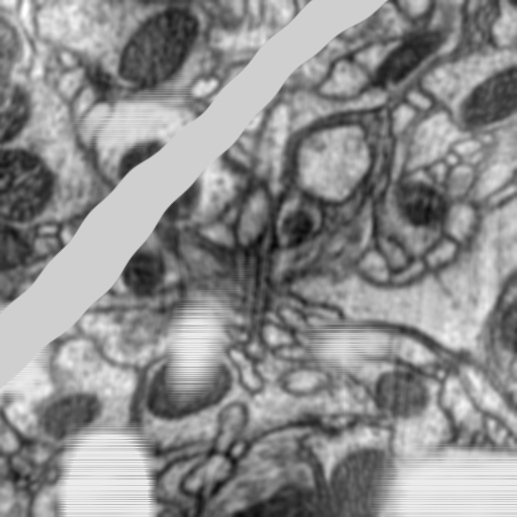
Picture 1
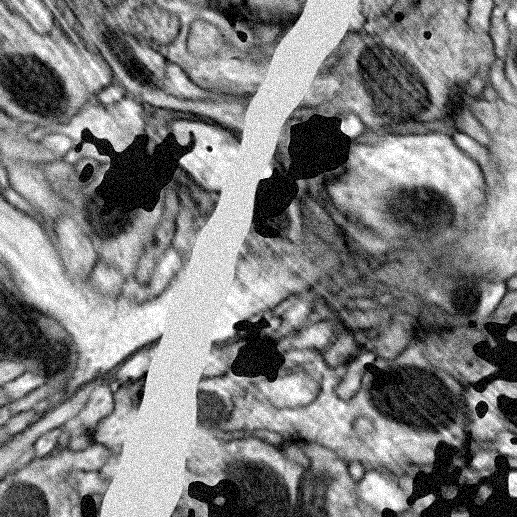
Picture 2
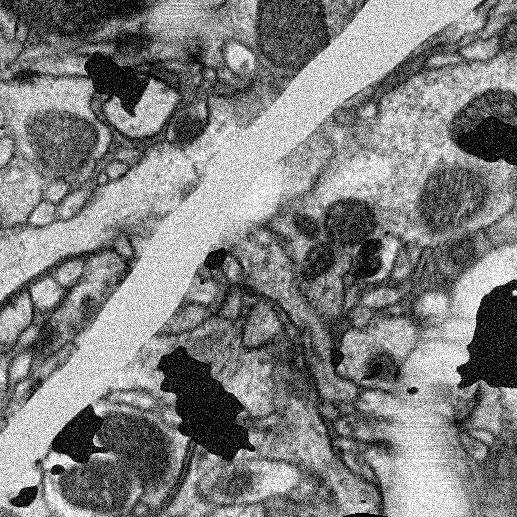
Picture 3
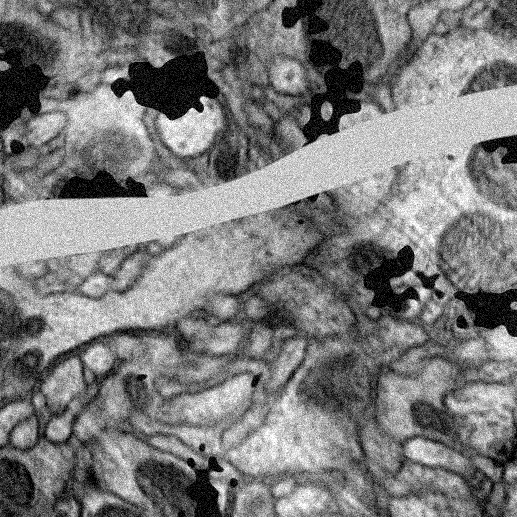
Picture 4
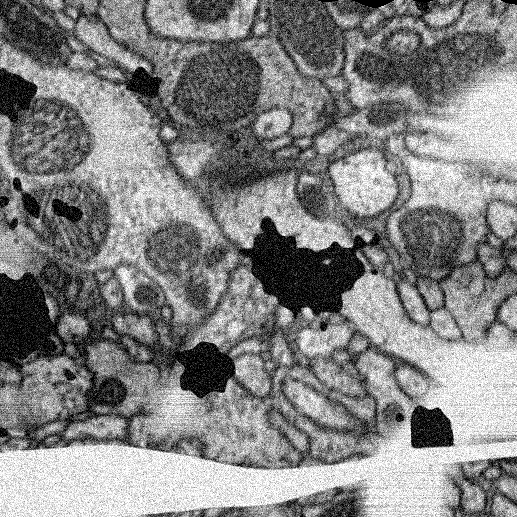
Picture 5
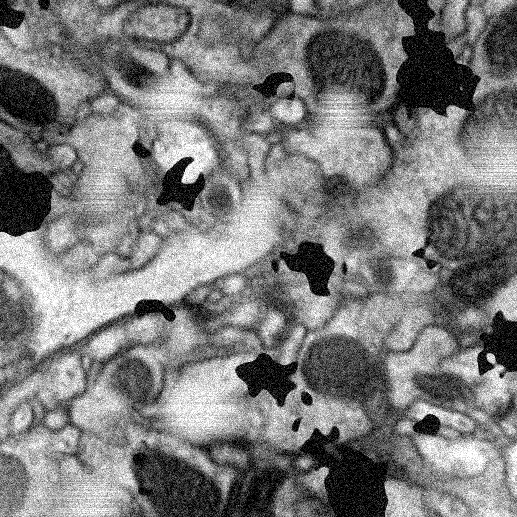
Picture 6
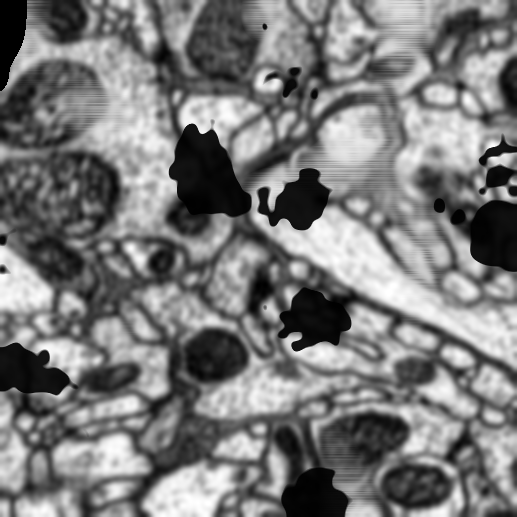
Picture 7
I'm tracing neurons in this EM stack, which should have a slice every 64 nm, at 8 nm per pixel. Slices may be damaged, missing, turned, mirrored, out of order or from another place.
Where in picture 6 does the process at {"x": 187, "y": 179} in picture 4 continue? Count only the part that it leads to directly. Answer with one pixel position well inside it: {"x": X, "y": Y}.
{"x": 203, "y": 220}

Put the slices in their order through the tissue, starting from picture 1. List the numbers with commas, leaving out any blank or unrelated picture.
1, 2, 6, 7, 4, 5, 3

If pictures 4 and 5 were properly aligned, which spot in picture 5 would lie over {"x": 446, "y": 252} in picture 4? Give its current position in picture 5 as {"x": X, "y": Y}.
{"x": 102, "y": 222}

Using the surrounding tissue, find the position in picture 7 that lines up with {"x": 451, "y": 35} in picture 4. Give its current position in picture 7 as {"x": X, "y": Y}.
{"x": 122, "y": 33}

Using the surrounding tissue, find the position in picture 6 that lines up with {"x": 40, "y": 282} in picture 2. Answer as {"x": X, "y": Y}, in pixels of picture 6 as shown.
{"x": 16, "y": 249}

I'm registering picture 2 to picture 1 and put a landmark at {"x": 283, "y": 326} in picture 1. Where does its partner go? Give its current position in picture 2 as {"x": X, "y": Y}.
{"x": 308, "y": 325}

